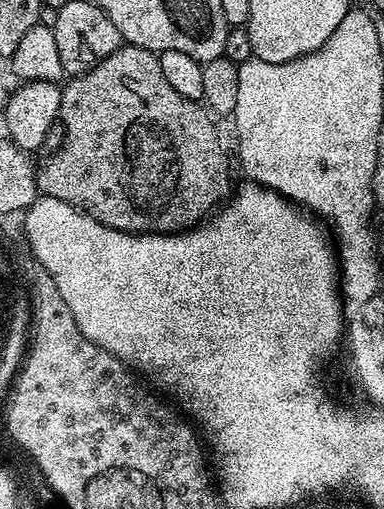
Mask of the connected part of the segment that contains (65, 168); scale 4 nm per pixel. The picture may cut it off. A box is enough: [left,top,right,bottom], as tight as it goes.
[37,44,232,234]

